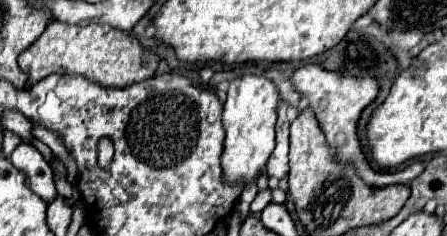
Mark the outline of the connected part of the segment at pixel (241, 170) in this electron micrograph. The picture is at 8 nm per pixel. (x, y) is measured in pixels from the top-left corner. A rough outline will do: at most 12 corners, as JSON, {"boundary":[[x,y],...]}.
{"boundary":[[235,77],[223,107],[227,181],[251,183],[275,149],[279,91]]}

